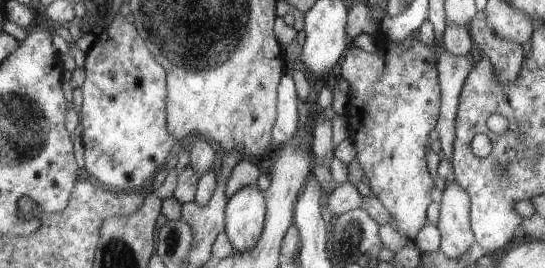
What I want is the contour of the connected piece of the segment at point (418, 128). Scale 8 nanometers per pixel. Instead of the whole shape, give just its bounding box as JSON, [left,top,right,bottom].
[340,28,440,241]

